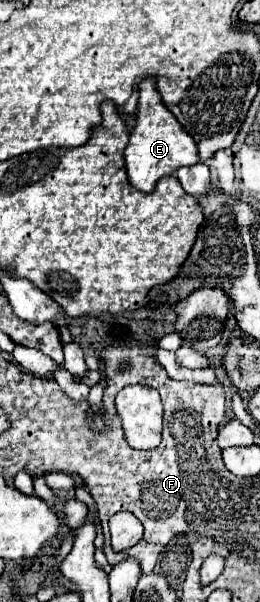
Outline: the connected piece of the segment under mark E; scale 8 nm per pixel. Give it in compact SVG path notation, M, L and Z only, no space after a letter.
M143 80L139 84L139 104L137 104L137 124L131 132L129 146L125 148L125 166L129 182L139 192L153 192L163 176L171 176L181 166L193 166L199 162L197 144L185 132L185 128L175 120L175 116L163 104L159 92L155 90L155 80Z

